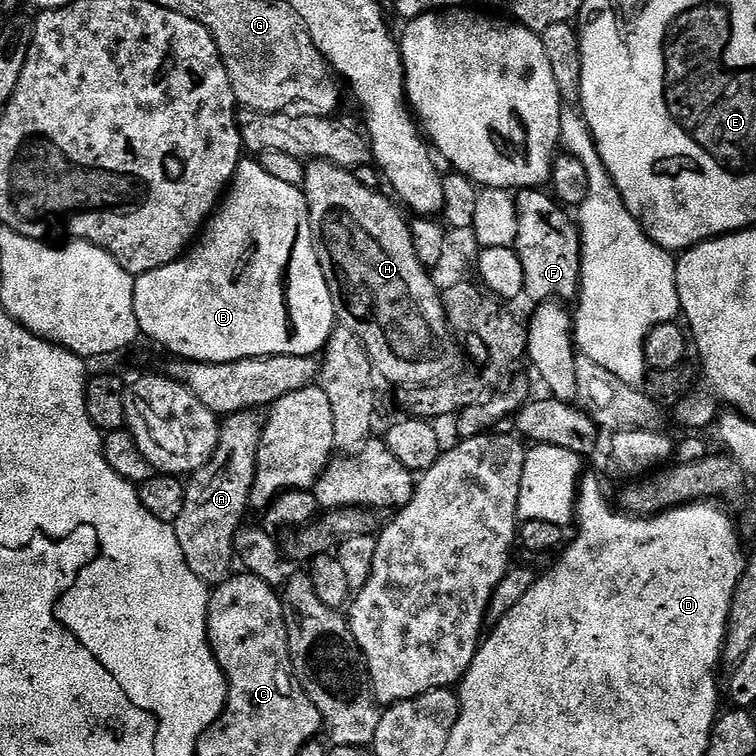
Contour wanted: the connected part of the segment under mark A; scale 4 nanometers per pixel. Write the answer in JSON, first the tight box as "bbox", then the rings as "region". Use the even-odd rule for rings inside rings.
{"bbox":[174,411,262,586],"region":[[[251,411],[236,412],[233,416],[227,417],[221,423],[218,446],[214,450],[210,462],[206,462],[206,466],[191,473],[186,480],[182,514],[178,514],[174,525],[178,534],[178,546],[182,546],[186,566],[190,566],[190,570],[194,570],[194,574],[198,574],[200,581],[209,586],[215,586],[223,580],[227,580],[233,571],[234,538],[238,529],[242,527],[243,520],[240,519],[246,514],[249,515],[250,512],[248,503],[256,481],[256,455],[262,431],[261,421],[259,419],[256,421],[256,416],[257,413]]]}

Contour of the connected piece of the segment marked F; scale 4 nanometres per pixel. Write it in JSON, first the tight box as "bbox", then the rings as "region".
{"bbox":[514,188,580,302],"region":[[[540,188],[519,189],[515,193],[515,198],[518,212],[518,238],[514,247],[518,254],[518,262],[522,262],[524,296],[532,299],[532,302],[575,301],[580,291],[580,230],[577,221],[575,219],[572,221],[568,217],[569,209],[559,203],[555,196]]]}

